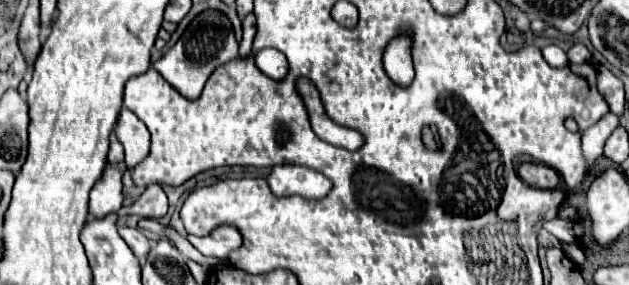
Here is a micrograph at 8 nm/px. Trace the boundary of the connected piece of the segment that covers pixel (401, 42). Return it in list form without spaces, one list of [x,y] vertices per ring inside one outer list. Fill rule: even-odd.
[[[398,36],[394,38],[386,52],[383,54],[383,66],[386,68],[386,74],[396,82],[396,84],[410,84],[414,78],[414,66],[412,66],[412,56],[410,56],[410,46],[408,38]]]

